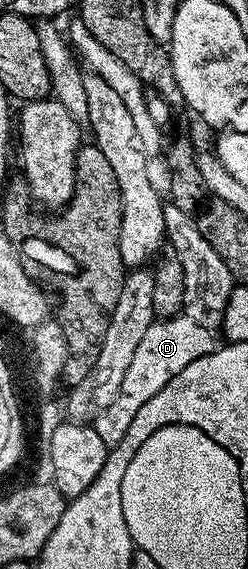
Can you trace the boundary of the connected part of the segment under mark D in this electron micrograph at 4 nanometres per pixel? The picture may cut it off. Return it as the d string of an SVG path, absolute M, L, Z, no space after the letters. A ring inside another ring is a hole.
M186 316L154 320L150 328L146 328L146 336L142 336L137 350L134 351L134 360L126 369L126 376L123 377L117 398L103 414L95 418L94 427L106 446L111 448L119 444L122 436L126 436L130 424L134 424L134 416L138 408L142 408L142 404L146 404L150 396L166 388L166 384L170 384L170 380L174 380L174 376L182 372L182 368L194 364L194 360L202 356L210 356L210 352L218 348L216 337L213 331L202 328L202 324Z

